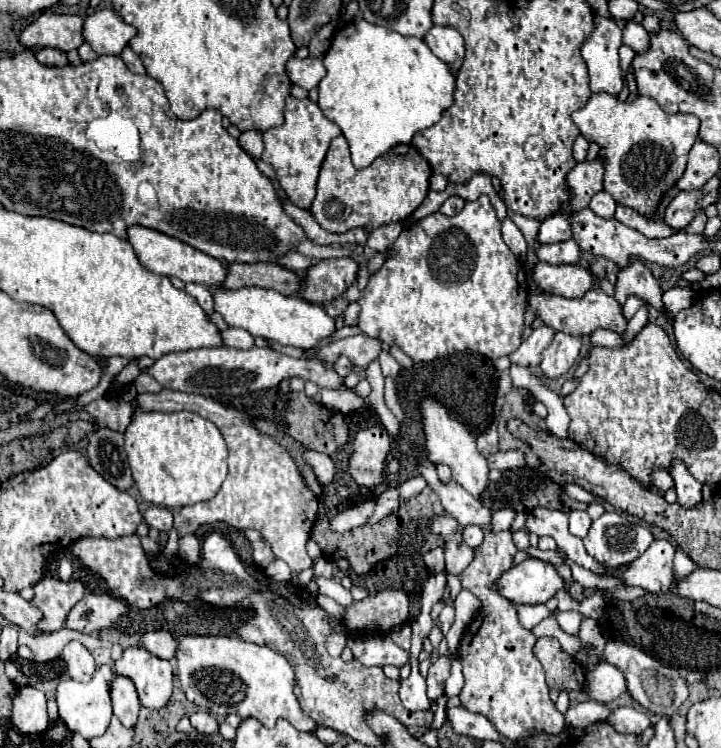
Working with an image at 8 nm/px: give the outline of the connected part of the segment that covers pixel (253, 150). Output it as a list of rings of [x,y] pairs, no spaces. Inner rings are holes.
[[[244,131],[240,135],[240,145],[242,149],[252,157],[252,159],[260,159],[262,151],[264,151],[264,141],[262,141],[262,133],[260,131]]]

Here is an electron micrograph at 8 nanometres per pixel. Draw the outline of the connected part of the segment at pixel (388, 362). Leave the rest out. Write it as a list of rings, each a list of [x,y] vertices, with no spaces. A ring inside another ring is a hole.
[[[380,353],[380,357],[378,357],[378,361],[380,361],[380,365],[382,365],[382,373],[386,375],[386,377],[398,377],[400,375],[400,365],[398,365],[398,361],[390,355],[390,353]]]

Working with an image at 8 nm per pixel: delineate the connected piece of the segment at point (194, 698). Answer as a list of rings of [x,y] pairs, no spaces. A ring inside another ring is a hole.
[[[186,635],[180,641],[176,659],[176,671],[188,701],[210,711],[212,715],[236,713],[242,719],[256,717],[264,727],[274,727],[276,719],[282,717],[298,731],[316,731],[316,721],[302,711],[298,699],[292,693],[292,665],[284,655],[274,653],[270,647],[246,643],[240,637]]]

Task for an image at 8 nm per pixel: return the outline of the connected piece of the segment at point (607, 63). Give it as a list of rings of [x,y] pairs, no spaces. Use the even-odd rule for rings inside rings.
[[[594,15],[594,29],[582,43],[582,59],[588,65],[592,93],[606,91],[618,95],[622,89],[622,71],[618,49],[622,45],[622,29],[604,17]]]

